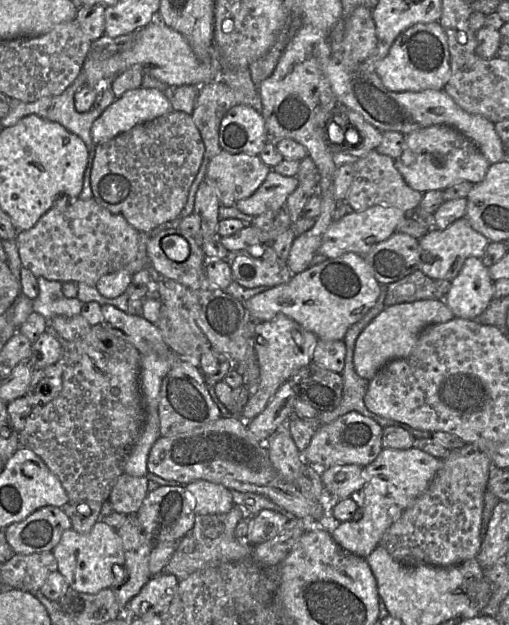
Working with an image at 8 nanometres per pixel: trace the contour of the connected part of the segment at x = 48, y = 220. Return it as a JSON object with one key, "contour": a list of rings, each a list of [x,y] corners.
{"contour":[[[94,198],[74,202],[56,201],[38,222],[29,230],[19,231],[16,237],[22,266],[37,277],[50,281],[84,283],[95,287],[104,275],[124,269],[138,252],[140,232],[132,227],[124,217],[111,213],[99,205]]]}

